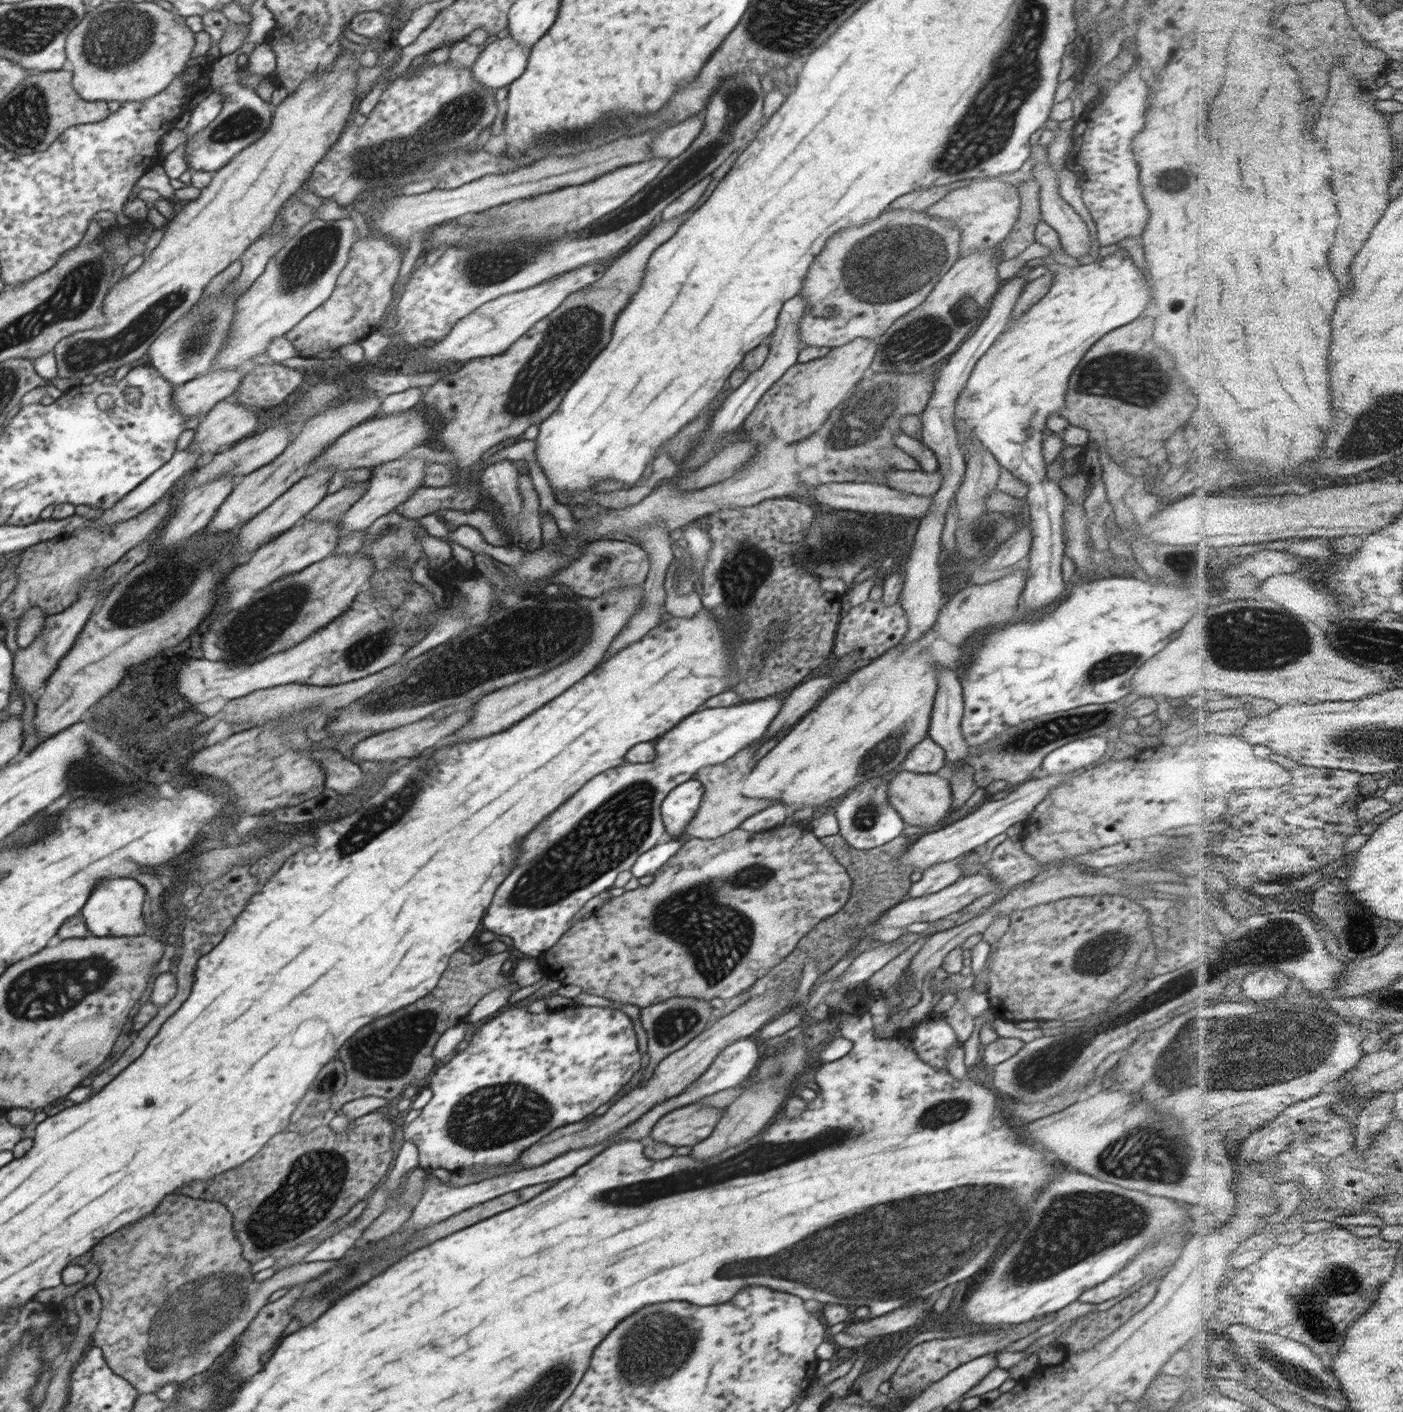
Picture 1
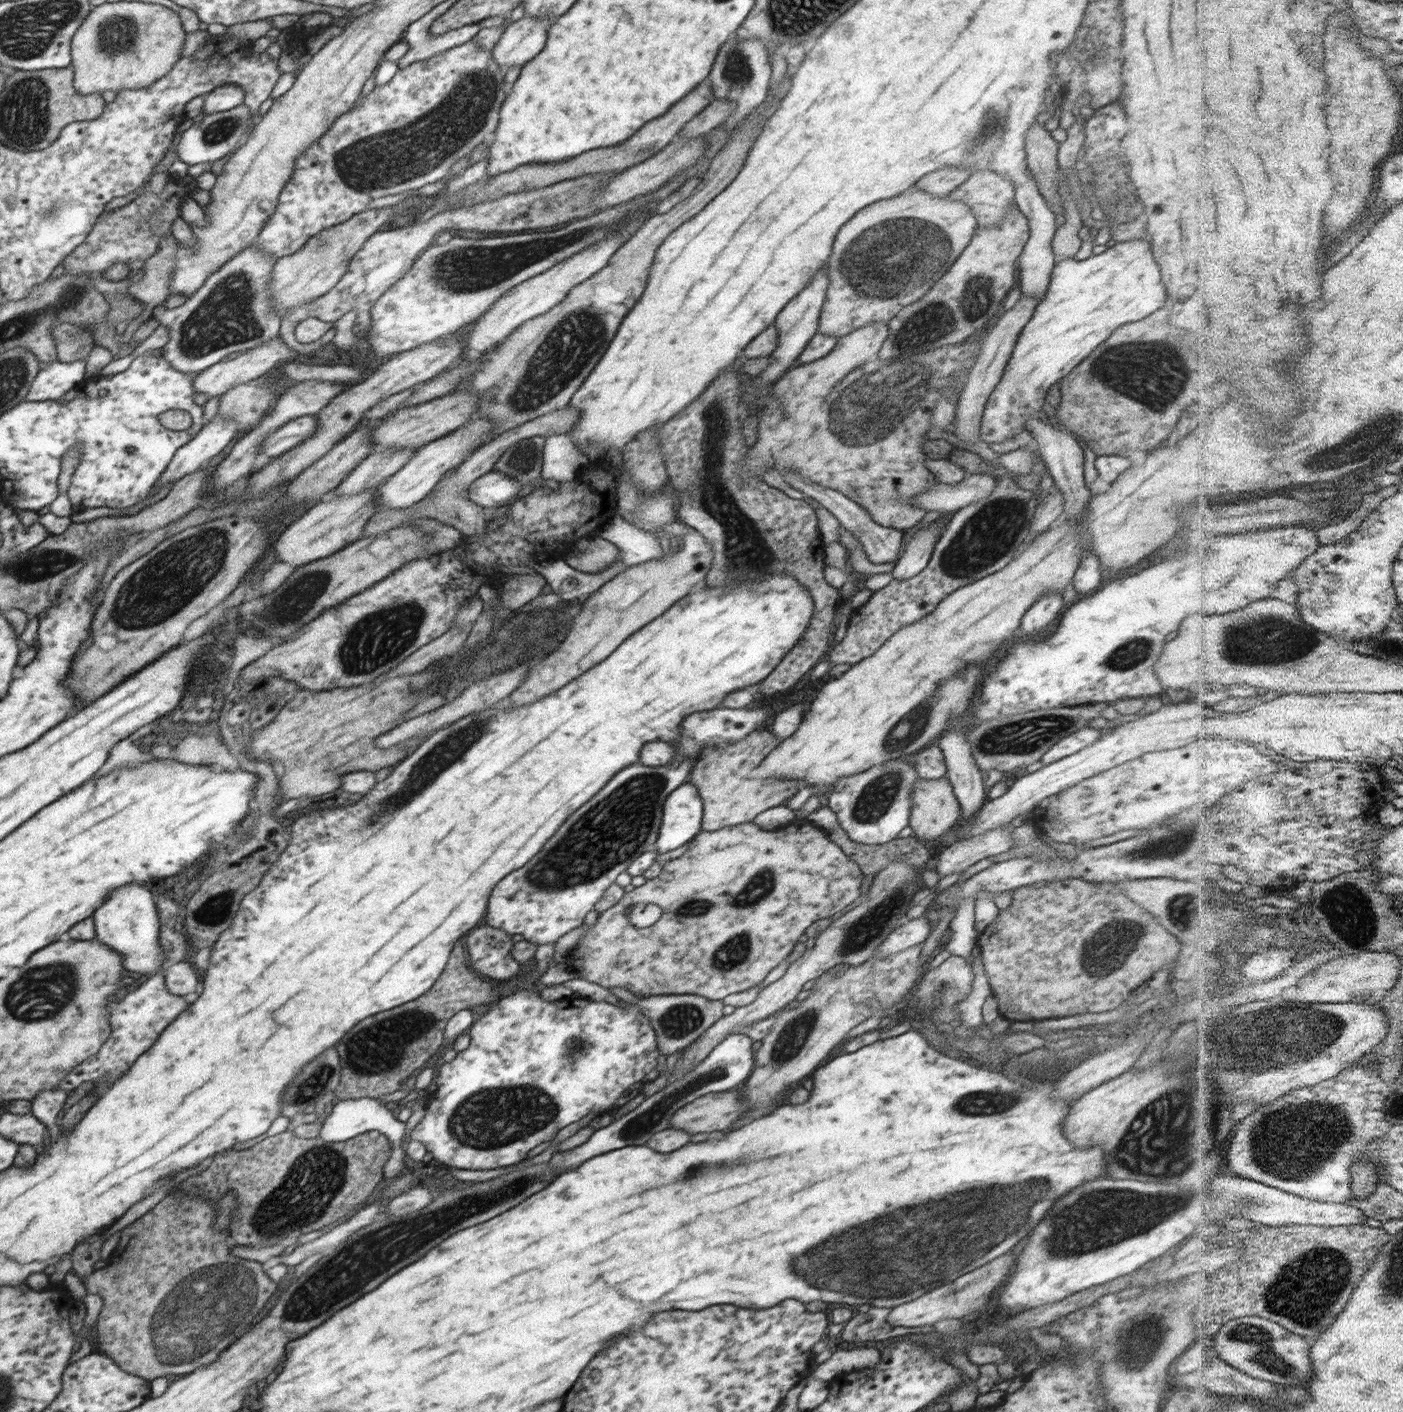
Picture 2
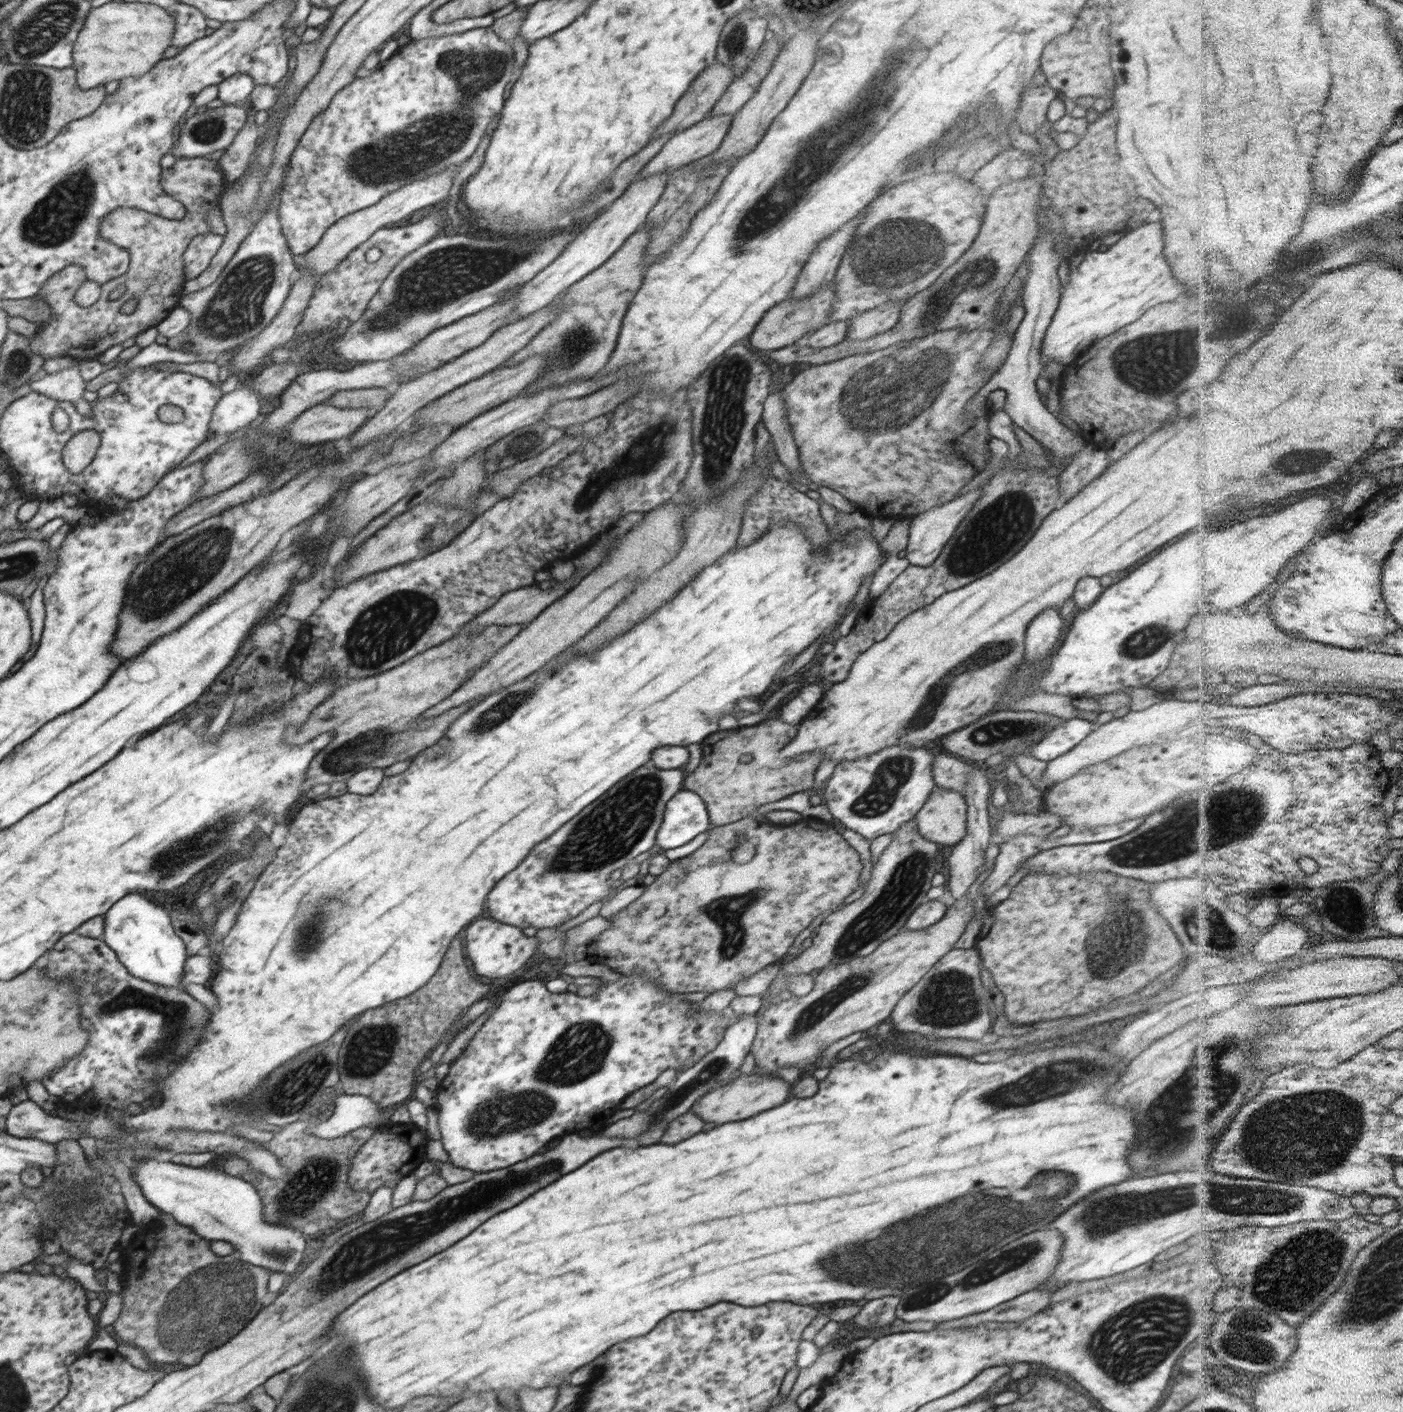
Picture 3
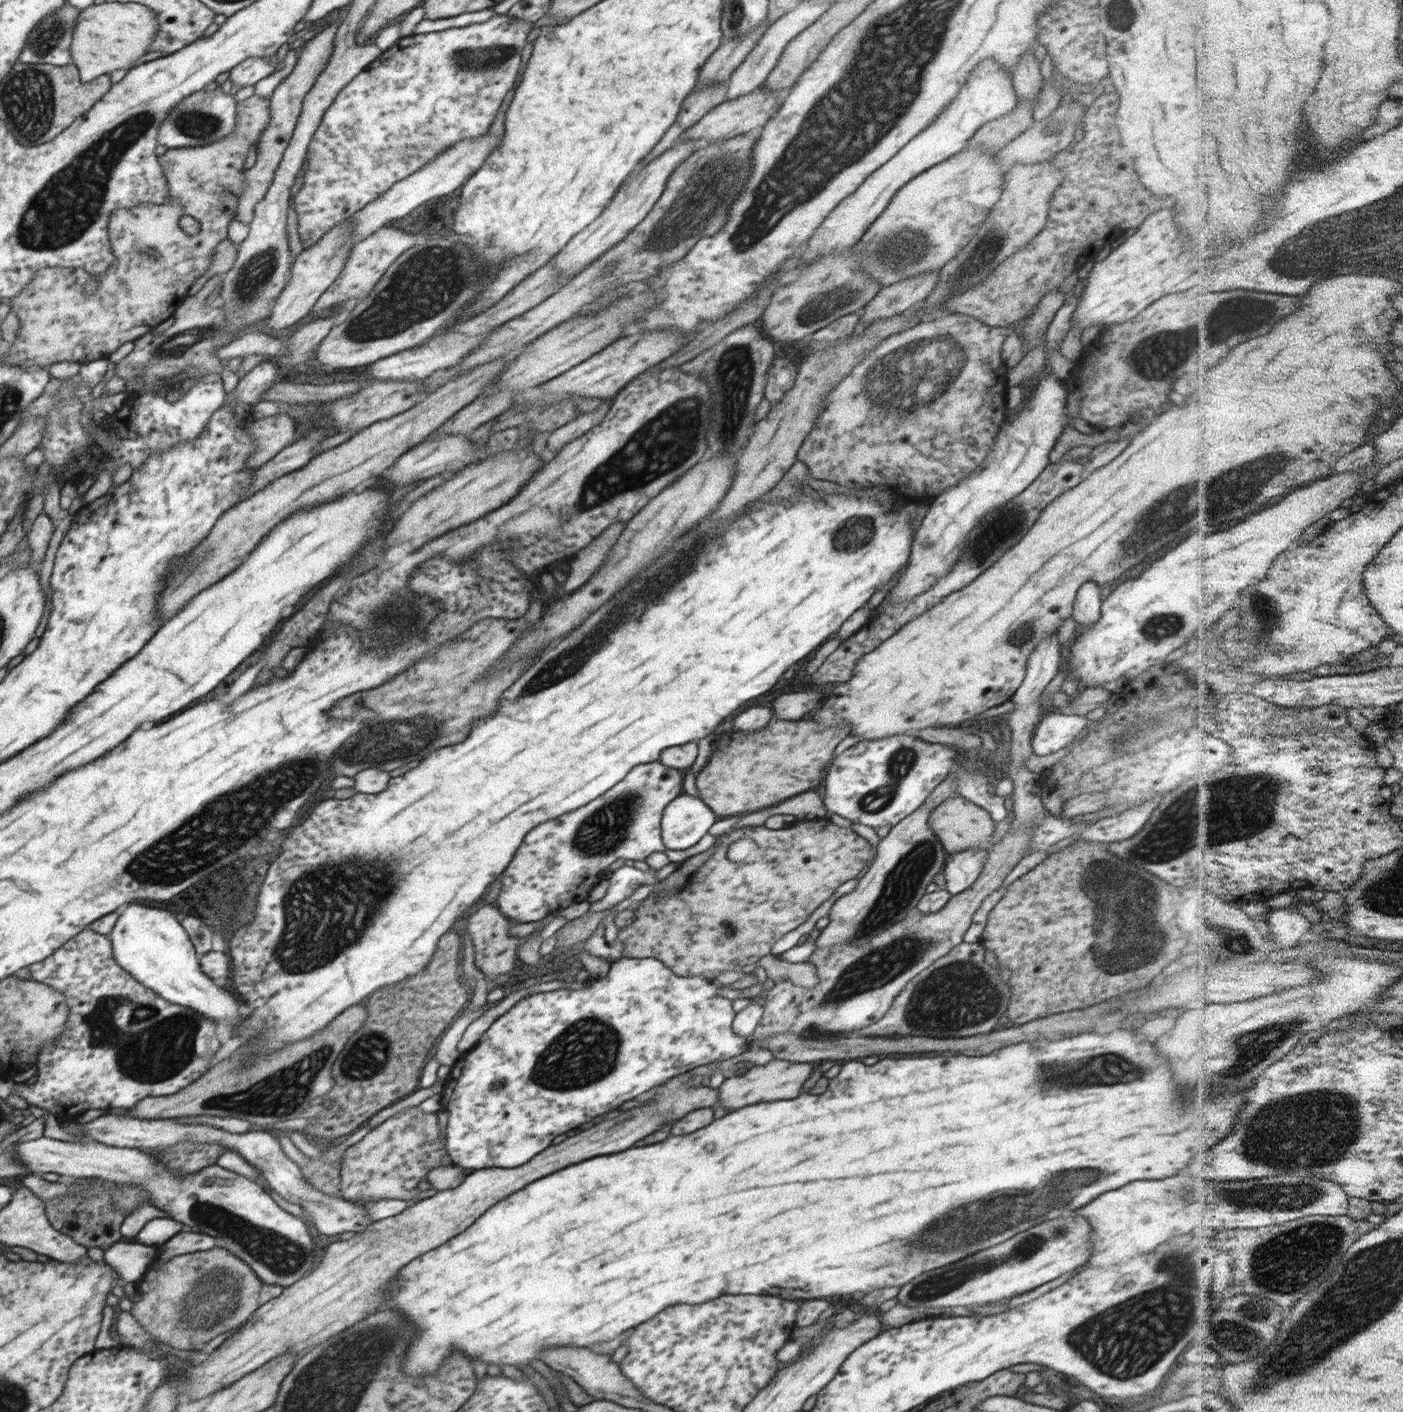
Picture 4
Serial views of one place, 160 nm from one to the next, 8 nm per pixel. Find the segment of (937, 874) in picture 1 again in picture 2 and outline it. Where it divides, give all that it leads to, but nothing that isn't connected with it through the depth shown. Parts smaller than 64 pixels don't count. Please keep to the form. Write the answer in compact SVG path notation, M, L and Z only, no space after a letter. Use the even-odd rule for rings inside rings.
M1003 824L994 830L964 838L948 846L938 856L935 871L942 877L956 872L963 874L965 869L974 866L982 858L1008 851L1013 845L1013 838L1006 826L1008 825Z

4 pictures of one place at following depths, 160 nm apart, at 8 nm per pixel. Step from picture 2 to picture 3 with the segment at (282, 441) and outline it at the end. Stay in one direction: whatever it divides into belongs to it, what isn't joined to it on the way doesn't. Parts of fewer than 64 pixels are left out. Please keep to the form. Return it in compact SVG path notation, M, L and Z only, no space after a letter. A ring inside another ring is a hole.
M322 403L306 409L295 418L287 439L304 445L336 442L356 432L376 412L369 408L340 408Z

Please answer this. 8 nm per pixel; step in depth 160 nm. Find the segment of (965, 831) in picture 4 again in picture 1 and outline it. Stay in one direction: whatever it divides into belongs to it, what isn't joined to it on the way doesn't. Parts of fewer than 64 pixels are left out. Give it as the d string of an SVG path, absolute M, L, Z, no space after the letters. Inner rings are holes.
M902 771L887 784L887 800L906 826L921 826L926 828L926 831L942 826L942 819L948 816L951 810L952 793L949 780L940 778L937 774L924 775Z

